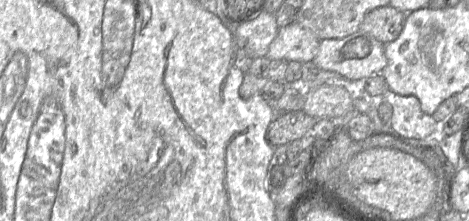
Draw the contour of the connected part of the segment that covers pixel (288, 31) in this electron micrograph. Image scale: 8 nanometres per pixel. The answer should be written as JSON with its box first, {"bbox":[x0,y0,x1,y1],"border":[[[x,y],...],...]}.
{"bbox":[265,21,320,61],"border":[[[295,21],[278,28],[265,56],[275,60],[312,61],[318,52],[320,41],[312,31]]]}

